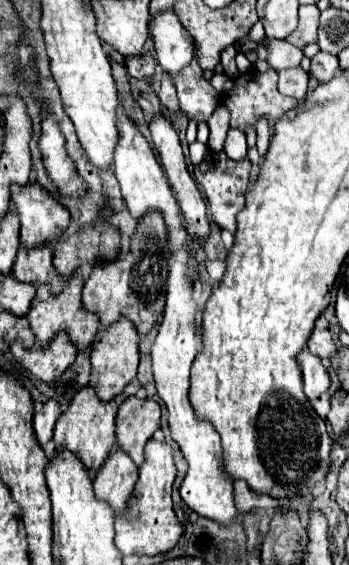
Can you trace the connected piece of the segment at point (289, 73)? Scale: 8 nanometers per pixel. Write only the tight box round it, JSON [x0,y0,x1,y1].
[278,67,308,101]

